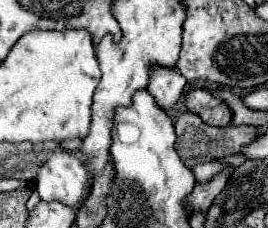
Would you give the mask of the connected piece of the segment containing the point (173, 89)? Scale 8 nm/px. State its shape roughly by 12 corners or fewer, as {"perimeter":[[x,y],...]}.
{"perimeter":[[150,69],[148,91],[170,111],[184,93],[186,79],[176,69]]}

